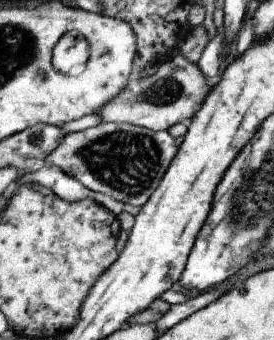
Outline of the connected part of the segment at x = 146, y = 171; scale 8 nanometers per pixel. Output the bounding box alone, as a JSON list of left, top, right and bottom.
[42,123,177,207]

